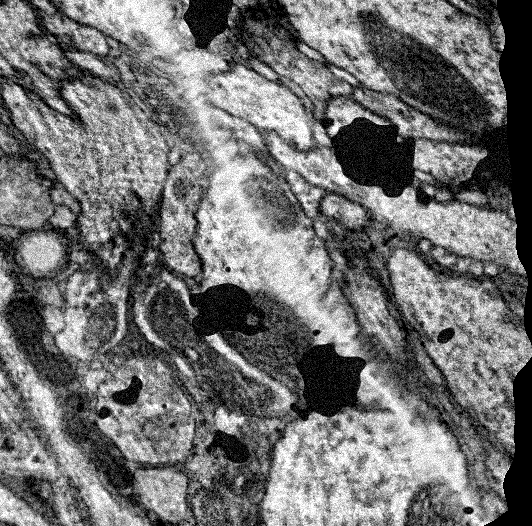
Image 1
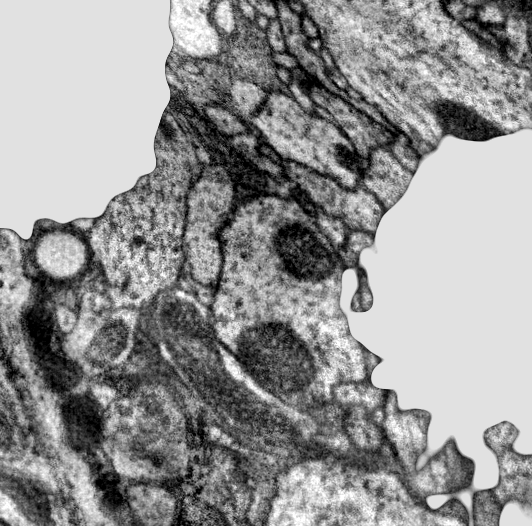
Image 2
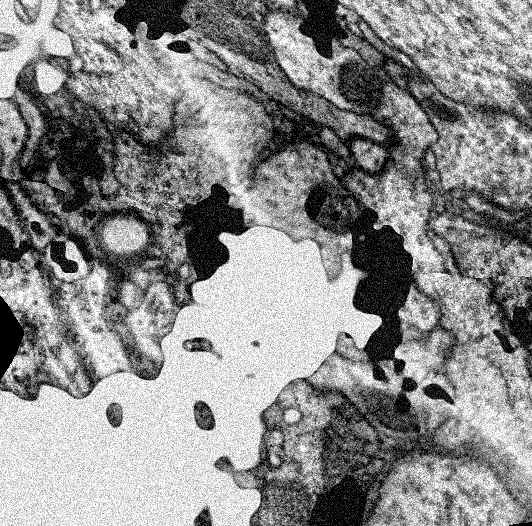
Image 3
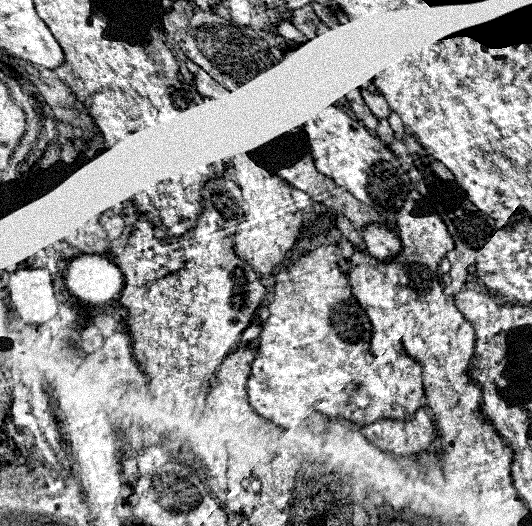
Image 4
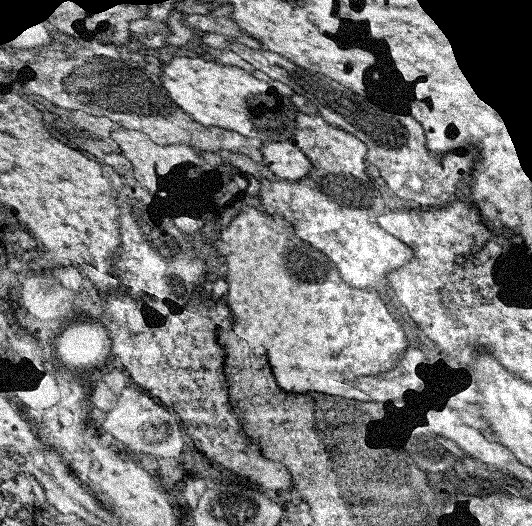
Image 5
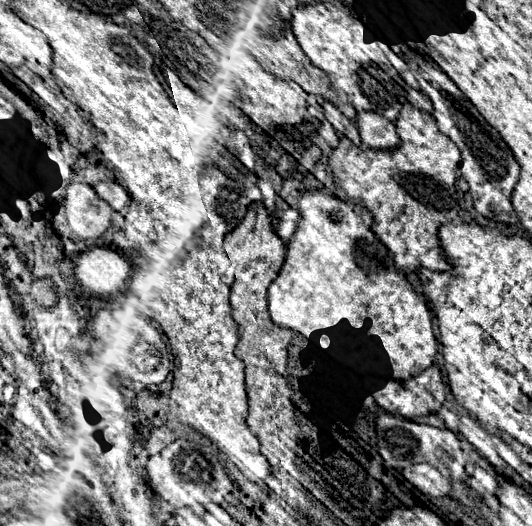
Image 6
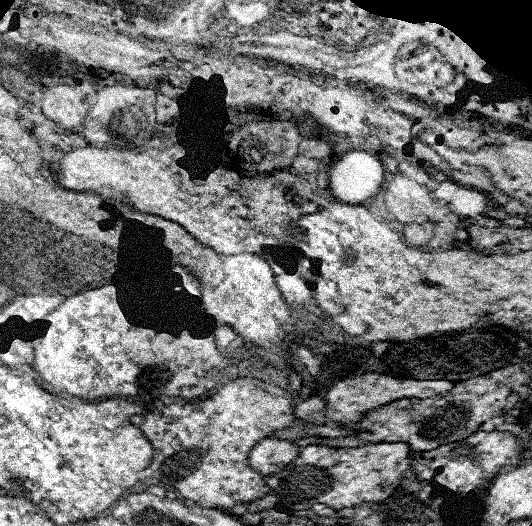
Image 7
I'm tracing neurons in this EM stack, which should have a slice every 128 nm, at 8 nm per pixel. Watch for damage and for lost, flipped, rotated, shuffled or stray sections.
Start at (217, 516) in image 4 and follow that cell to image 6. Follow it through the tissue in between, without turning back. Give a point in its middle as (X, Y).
(211, 525)

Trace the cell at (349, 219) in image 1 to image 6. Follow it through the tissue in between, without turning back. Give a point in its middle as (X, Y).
(377, 132)

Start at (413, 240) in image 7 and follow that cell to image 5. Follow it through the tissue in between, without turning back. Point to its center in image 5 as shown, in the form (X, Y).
(70, 277)

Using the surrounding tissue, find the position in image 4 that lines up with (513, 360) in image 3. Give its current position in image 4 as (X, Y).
(491, 442)

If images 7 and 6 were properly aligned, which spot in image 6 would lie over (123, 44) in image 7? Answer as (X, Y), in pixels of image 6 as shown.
(132, 522)

